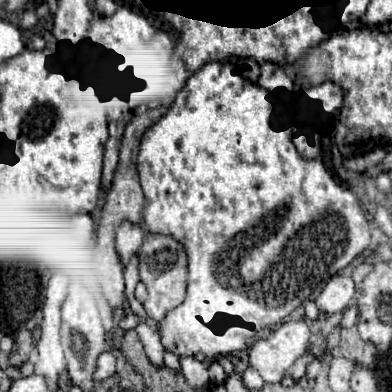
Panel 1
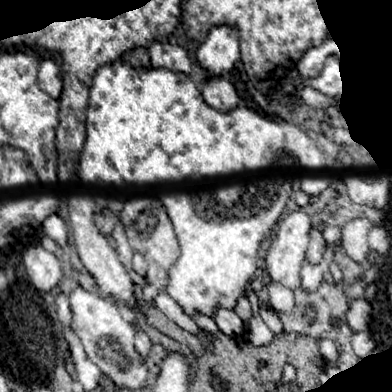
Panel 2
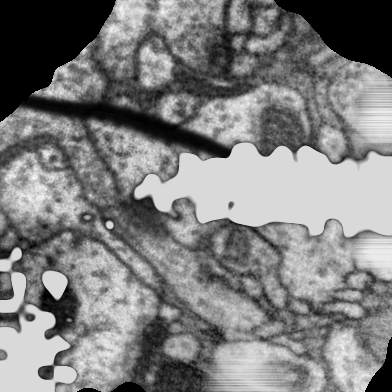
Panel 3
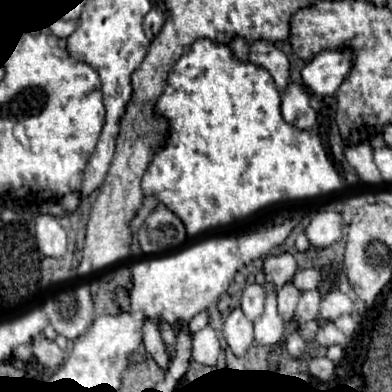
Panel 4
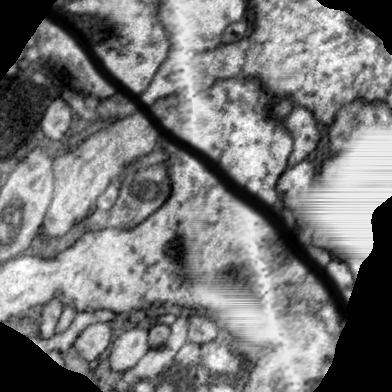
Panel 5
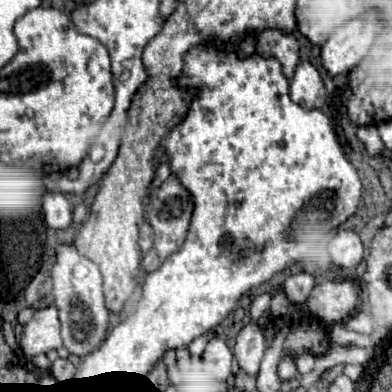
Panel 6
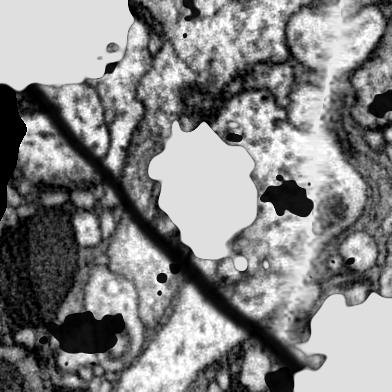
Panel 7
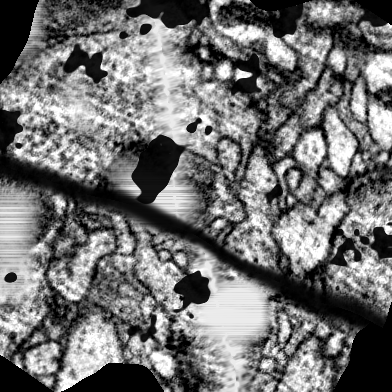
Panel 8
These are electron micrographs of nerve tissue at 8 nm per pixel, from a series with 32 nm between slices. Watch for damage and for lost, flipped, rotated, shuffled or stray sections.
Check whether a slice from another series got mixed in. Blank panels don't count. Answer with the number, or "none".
8

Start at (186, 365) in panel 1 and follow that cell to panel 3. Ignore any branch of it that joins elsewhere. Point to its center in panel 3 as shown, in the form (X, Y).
(359, 280)

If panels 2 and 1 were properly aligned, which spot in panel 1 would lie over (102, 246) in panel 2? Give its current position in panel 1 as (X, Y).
(115, 260)

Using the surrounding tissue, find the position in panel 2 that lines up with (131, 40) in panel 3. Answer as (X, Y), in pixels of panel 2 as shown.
(215, 12)

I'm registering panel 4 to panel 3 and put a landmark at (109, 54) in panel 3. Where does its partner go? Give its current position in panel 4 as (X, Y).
(309, 27)

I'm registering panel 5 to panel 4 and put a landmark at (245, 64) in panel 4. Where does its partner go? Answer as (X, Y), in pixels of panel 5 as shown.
(280, 120)

